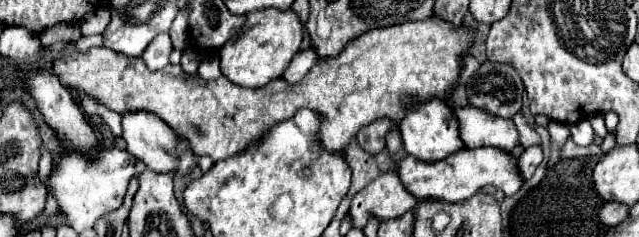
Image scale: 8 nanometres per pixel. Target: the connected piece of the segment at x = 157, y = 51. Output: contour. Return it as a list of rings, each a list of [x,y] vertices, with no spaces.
[[[157,34],[157,38],[153,38],[153,42],[149,42],[149,46],[145,48],[145,54],[141,58],[149,70],[161,70],[169,64],[171,50],[173,50],[173,46],[169,40],[169,34]]]

